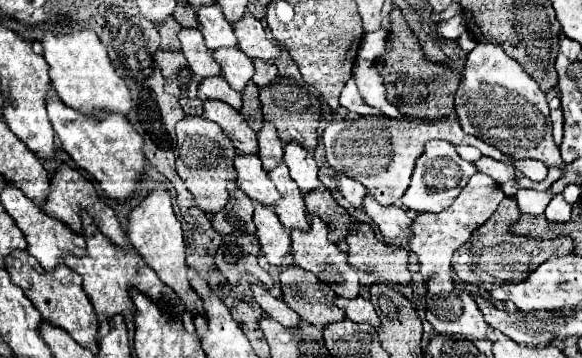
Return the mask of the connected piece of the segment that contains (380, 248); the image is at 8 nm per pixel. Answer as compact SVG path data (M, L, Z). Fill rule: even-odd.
M353 223L347 237L347 263L365 273L383 277L387 283L407 285L411 273L407 271L407 251L391 247L375 237L375 231L367 223Z

